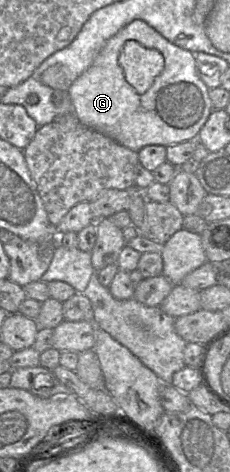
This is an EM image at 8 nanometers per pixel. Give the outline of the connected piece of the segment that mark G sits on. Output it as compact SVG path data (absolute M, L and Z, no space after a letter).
M134 20L106 42L91 66L71 84L69 96L82 125L135 152L148 145L168 147L196 140L214 110L209 88L197 74L194 54L172 44L143 20Z

